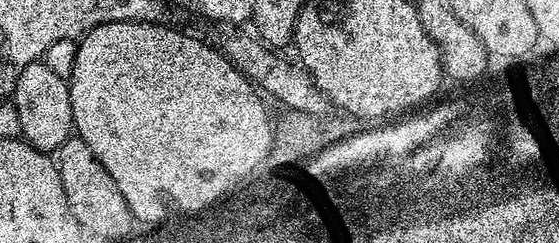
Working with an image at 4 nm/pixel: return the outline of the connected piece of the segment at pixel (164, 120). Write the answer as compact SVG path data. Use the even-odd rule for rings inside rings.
M107 23L107 24L106 24L106 25L98 25L98 26L97 26L97 27L95 27L95 28L94 28L94 29L90 29L90 30L89 30L89 31L88 31L88 32L86 32L86 34L85 34L85 35L82 35L82 36L80 36L80 38L79 38L79 40L78 40L78 42L77 42L77 45L76 45L76 56L75 56L75 57L74 57L74 73L73 73L73 74L72 74L72 77L71 77L71 79L69 79L69 80L67 80L67 85L68 85L68 92L69 92L69 93L70 93L70 109L71 109L71 110L72 110L72 125L73 125L73 128L74 128L74 131L75 131L75 134L76 134L76 135L77 135L77 136L78 136L78 137L79 137L79 139L81 139L81 140L82 140L82 141L86 141L86 145L90 145L90 153L94 153L94 157L98 157L98 161L102 161L102 165L103 165L103 166L104 166L104 168L105 168L105 169L106 169L106 173L110 173L110 177L114 177L114 185L118 185L118 189L122 189L122 197L126 197L126 205L130 205L130 209L131 209L131 210L132 210L132 218L133 218L133 220L136 220L136 221L139 221L139 222L140 222L140 219L141 219L141 221L142 221L142 222L144 222L144 223L146 223L146 224L144 224L144 225L160 225L160 224L163 224L163 223L164 223L164 222L165 222L165 221L168 221L168 220L169 220L169 219L170 219L170 218L171 218L171 217L172 217L172 216L174 216L174 215L176 215L176 214L177 214L177 213L179 213L179 212L180 212L180 211L192 211L192 210L193 210L193 209L194 209L194 208L196 208L196 207L204 207L204 203L209 203L209 202L210 202L210 200L211 200L211 199L216 199L216 195L220 195L220 191L224 191L224 187L228 187L228 183L236 183L236 179L241 179L241 178L242 178L242 176L244 176L244 171L248 171L248 170L250 170L250 168L251 168L251 167L256 167L256 163L257 163L257 162L258 162L258 161L259 161L259 159L260 159L260 155L264 155L264 151L268 151L268 124L270 124L270 123L271 123L271 122L273 122L273 120L274 120L274 119L273 119L273 116L272 116L272 115L271 115L271 114L270 114L270 113L268 113L268 107L267 107L267 105L266 105L266 104L264 104L264 103L263 103L263 101L264 101L264 102L265 102L265 100L264 100L264 99L263 99L263 98L262 98L262 95L261 95L261 92L260 92L260 91L259 91L259 90L257 90L257 88L256 88L256 87L255 87L255 86L253 86L253 87L244 87L244 81L245 81L245 80L246 80L246 79L247 79L247 78L246 78L246 76L244 76L244 77L243 77L243 79L240 79L240 77L241 77L241 76L242 76L242 75L243 75L243 73L239 73L239 75L236 75L236 72L237 72L237 71L238 71L238 69L237 69L237 68L236 68L236 70L235 70L235 71L232 71L232 69L233 69L233 68L234 68L234 64L233 64L233 63L232 63L232 62L231 62L231 61L229 61L229 60L228 60L228 57L227 57L227 55L225 55L225 54L224 54L224 52L223 52L223 51L221 51L221 50L219 50L219 49L217 49L217 48L216 48L216 47L215 47L215 46L213 46L213 44L212 44L212 43L211 43L211 42L208 42L208 43L209 43L209 44L208 44L208 43L203 43L203 41L202 41L202 40L200 40L200 39L195 39L195 37L194 37L194 36L192 36L192 35L187 35L187 33L186 33L186 32L184 32L184 31L175 31L175 29L174 29L174 28L172 28L172 27L168 27L168 26L169 26L169 25L165 25L165 24L164 24L164 23Z

